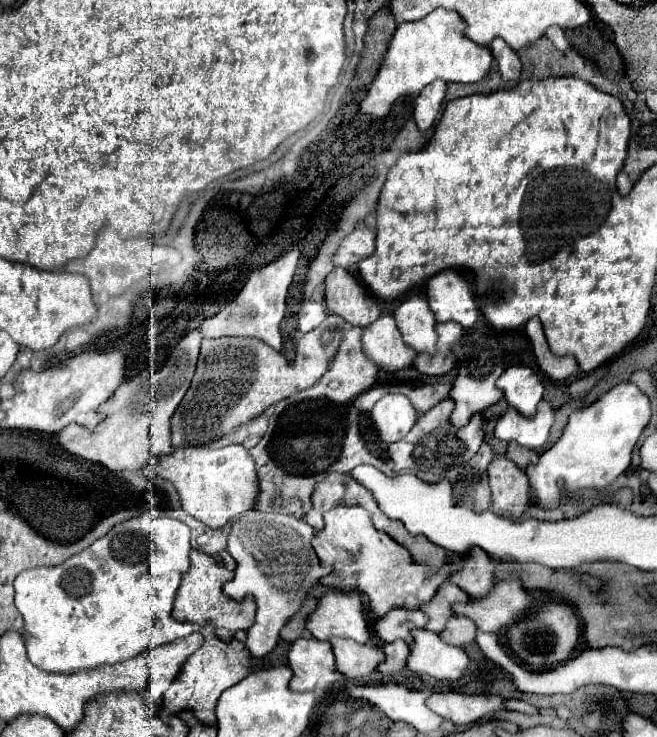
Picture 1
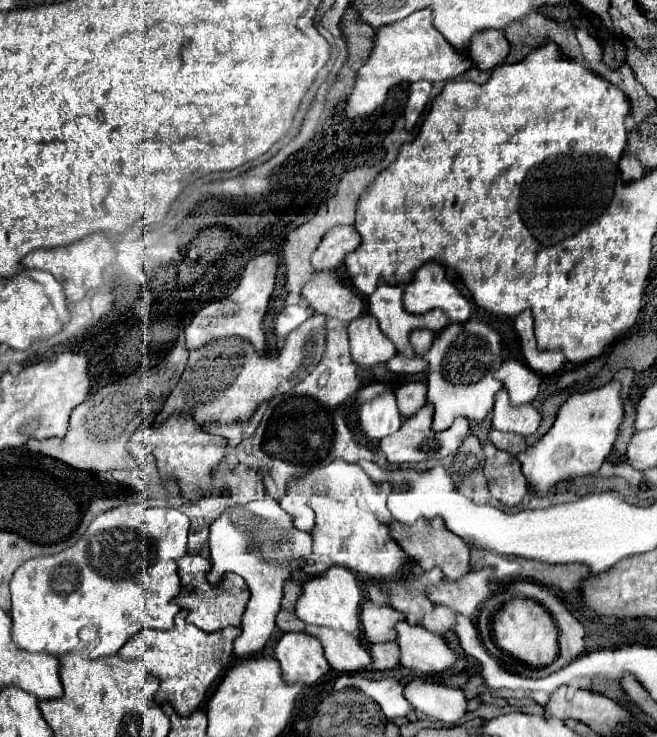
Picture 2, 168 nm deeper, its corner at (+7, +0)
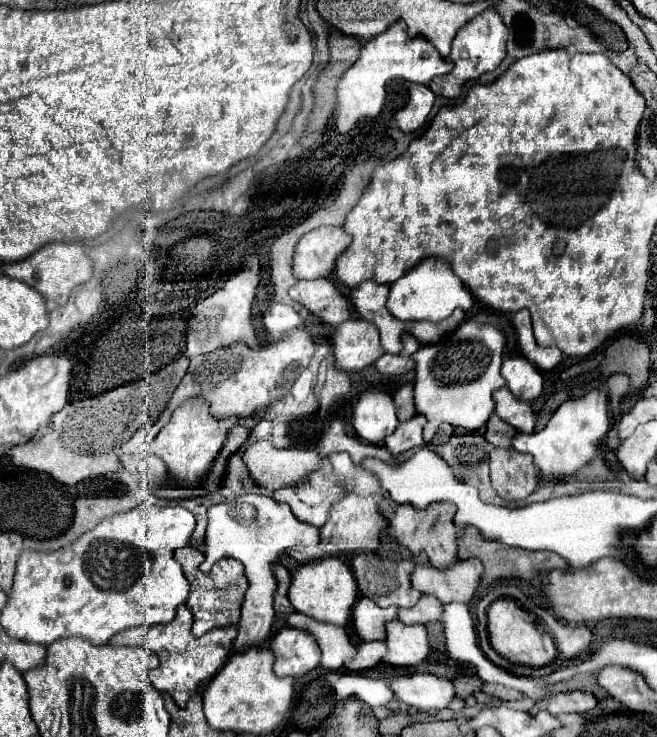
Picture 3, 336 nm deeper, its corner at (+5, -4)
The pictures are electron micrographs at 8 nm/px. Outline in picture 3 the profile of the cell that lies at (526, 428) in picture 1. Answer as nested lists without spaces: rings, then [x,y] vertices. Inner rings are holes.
[[[507,387],[495,389],[493,399],[497,403],[495,411],[503,421],[513,425],[521,433],[533,433],[535,413],[527,401],[519,401],[513,393],[509,393]]]

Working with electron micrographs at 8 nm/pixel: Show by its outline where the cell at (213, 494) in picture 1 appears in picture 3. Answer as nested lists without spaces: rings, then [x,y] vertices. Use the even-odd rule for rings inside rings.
[[[193,397],[175,409],[171,421],[149,443],[149,451],[165,461],[167,471],[171,475],[189,481],[191,477],[205,475],[211,469],[211,463],[221,451],[225,439],[227,439],[227,429],[221,427],[221,421],[209,413],[207,401],[203,401],[203,397]]]

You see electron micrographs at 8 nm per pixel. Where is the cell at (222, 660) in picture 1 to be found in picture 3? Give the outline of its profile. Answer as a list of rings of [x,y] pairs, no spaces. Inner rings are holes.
[[[179,605],[177,615],[171,623],[167,625],[153,625],[153,627],[135,627],[127,629],[123,633],[117,633],[111,639],[111,645],[139,645],[139,647],[149,647],[157,653],[159,657],[159,667],[149,671],[148,675],[152,685],[159,691],[169,693],[179,707],[187,705],[189,697],[197,691],[197,687],[203,681],[211,681],[215,673],[227,663],[233,641],[237,637],[237,627],[223,627],[223,629],[211,629],[203,637],[195,637],[191,633],[191,623],[193,623],[193,613],[187,605]]]

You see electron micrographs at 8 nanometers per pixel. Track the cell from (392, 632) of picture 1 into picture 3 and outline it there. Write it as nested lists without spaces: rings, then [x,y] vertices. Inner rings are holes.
[[[361,597],[353,607],[353,627],[363,641],[385,641],[385,623],[397,619],[397,607],[379,607]]]

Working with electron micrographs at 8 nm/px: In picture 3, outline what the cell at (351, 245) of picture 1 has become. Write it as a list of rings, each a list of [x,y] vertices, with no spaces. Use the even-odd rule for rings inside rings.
[[[317,227],[305,233],[293,251],[293,275],[297,279],[319,279],[327,277],[337,261],[337,255],[351,243],[351,237],[345,233],[343,227]]]

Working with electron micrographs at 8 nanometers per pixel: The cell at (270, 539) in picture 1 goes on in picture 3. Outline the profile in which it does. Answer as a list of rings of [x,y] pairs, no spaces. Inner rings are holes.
[[[239,495],[229,503],[217,503],[209,507],[209,525],[205,533],[205,561],[201,563],[201,571],[207,573],[215,561],[221,557],[235,557],[245,565],[245,575],[249,579],[247,597],[241,607],[241,621],[237,625],[235,649],[261,645],[273,623],[273,593],[275,593],[275,577],[271,571],[271,563],[279,561],[279,555],[295,545],[315,545],[319,541],[319,529],[299,521],[289,505],[279,505],[267,495]]]

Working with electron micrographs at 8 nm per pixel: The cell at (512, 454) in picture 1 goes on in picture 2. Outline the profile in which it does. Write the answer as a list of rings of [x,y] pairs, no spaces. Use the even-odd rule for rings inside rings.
[[[491,431],[489,433],[489,439],[491,443],[501,449],[501,451],[507,451],[509,455],[517,457],[521,451],[527,449],[527,443],[525,443],[525,437],[519,437],[515,433],[501,433],[501,431]]]

